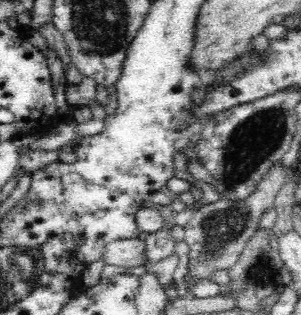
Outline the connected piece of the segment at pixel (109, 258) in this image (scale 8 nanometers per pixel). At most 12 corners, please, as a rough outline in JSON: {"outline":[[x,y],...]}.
{"outline":[[118,239],[101,256],[108,266],[145,265],[145,242]]}

